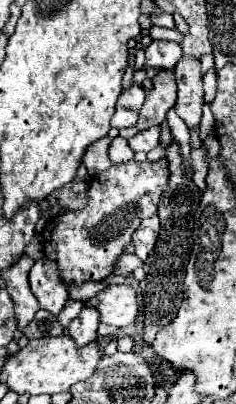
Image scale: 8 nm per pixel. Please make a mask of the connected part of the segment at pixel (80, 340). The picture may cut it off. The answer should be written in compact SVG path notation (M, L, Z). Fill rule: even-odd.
M83 305L81 313L71 321L69 335L77 345L87 345L97 339L97 325L99 325L99 311L91 305Z

